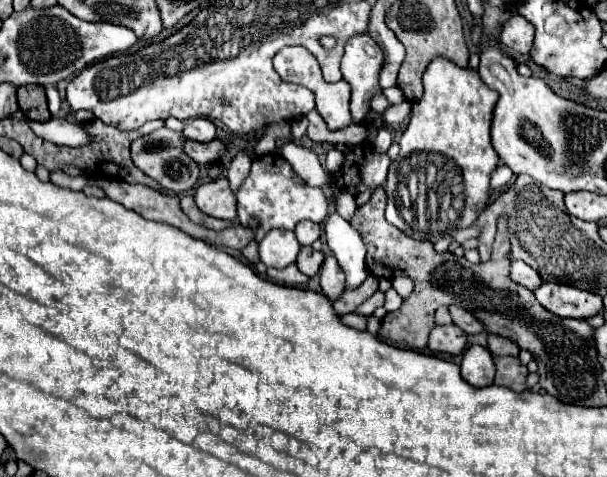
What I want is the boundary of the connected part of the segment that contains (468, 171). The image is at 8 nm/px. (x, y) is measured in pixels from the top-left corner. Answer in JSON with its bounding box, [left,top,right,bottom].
[400,57,498,229]

